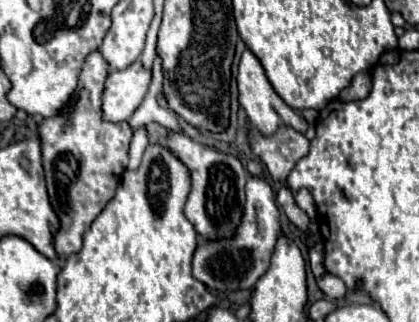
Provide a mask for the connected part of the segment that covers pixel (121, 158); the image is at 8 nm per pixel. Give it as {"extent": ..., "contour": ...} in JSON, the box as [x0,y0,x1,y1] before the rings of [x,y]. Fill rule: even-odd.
{"extent":[37,50,131,262],"contour":[[[95,50],[89,54],[89,58],[83,66],[83,72],[79,76],[77,104],[75,104],[71,116],[57,114],[55,118],[43,120],[37,128],[37,134],[43,142],[43,168],[45,168],[47,194],[49,194],[49,202],[59,218],[59,230],[53,240],[59,262],[65,262],[67,256],[79,252],[79,248],[83,246],[83,232],[87,232],[87,228],[93,224],[95,216],[99,216],[99,212],[103,212],[103,208],[115,196],[115,188],[129,162],[129,142],[131,142],[129,124],[127,122],[111,124],[101,118],[101,94],[105,88],[105,78],[107,78],[107,64],[101,58],[101,54]]]}

